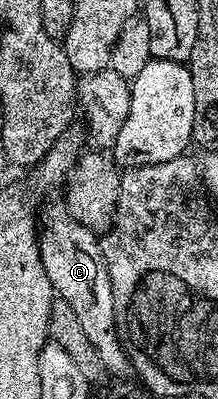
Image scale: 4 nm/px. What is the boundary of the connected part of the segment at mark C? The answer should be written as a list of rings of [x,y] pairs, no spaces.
[[[56,214],[53,218],[43,219],[40,236],[40,255],[42,268],[46,268],[46,276],[50,276],[53,291],[70,308],[82,323],[82,332],[86,332],[90,344],[94,344],[98,360],[102,360],[105,371],[117,379],[124,380],[133,373],[132,362],[120,344],[120,333],[116,330],[114,316],[114,292],[110,288],[110,276],[106,272],[106,264],[102,256],[100,238],[84,227],[80,222]]]

